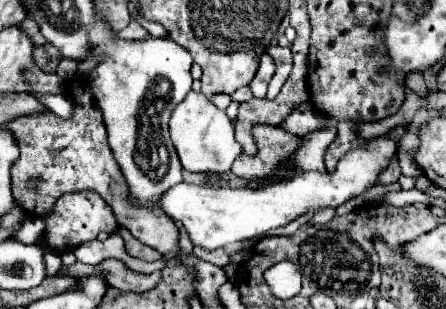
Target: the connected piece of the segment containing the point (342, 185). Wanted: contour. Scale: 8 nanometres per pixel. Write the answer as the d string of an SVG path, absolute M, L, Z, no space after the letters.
M383 134L343 154L333 172L295 174L291 180L269 184L263 188L221 188L211 184L195 186L181 182L163 194L161 206L165 214L171 216L171 220L181 222L183 228L189 230L187 236L193 246L199 246L203 250L217 250L233 242L257 238L273 228L283 228L313 210L343 206L351 198L361 196L365 190L377 184L379 174L391 164L397 150L397 140L391 134Z

